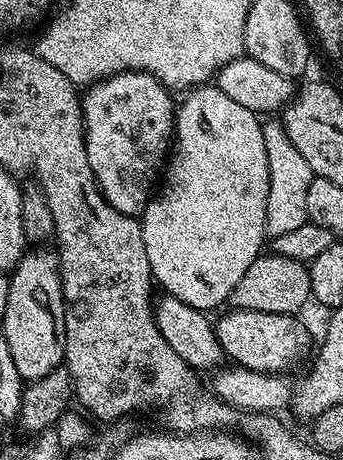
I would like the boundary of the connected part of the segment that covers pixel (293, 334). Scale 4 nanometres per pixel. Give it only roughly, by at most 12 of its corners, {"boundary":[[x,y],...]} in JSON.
{"boundary":[[232,308],[214,327],[233,365],[280,374],[308,332],[292,314]]}

